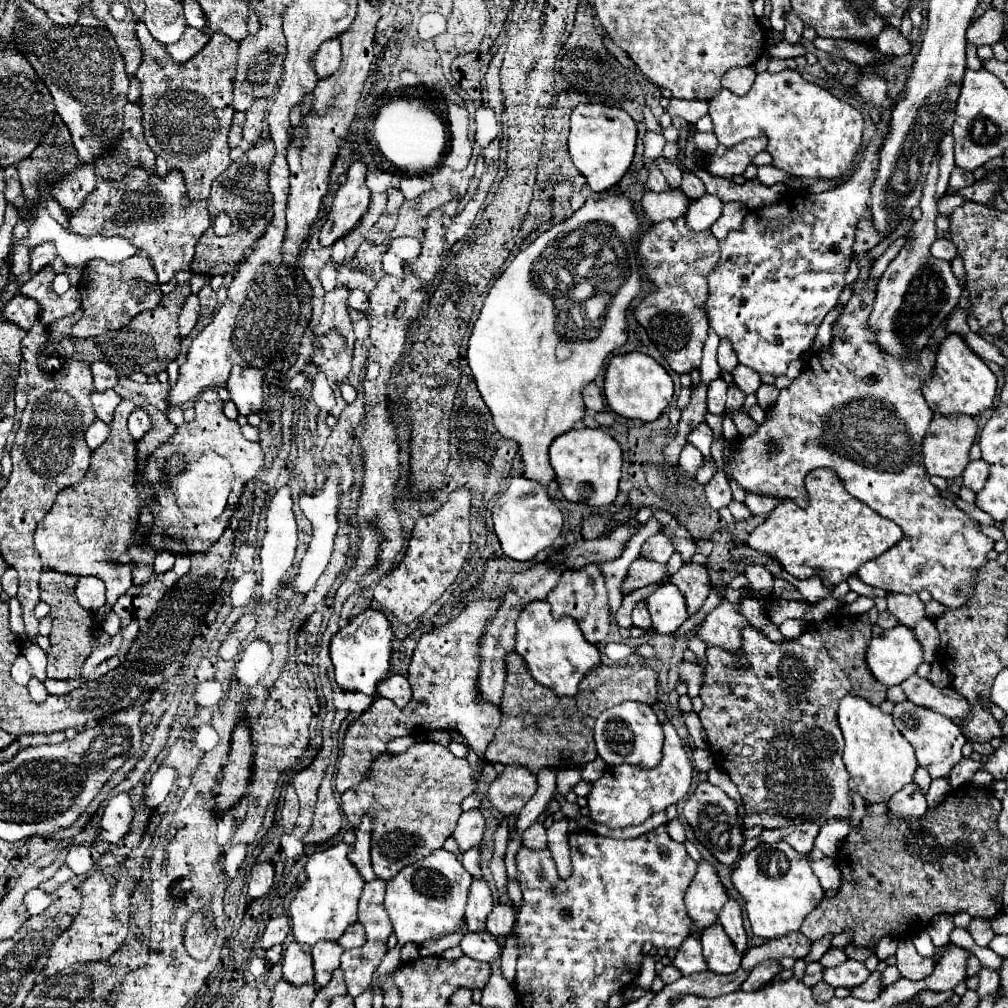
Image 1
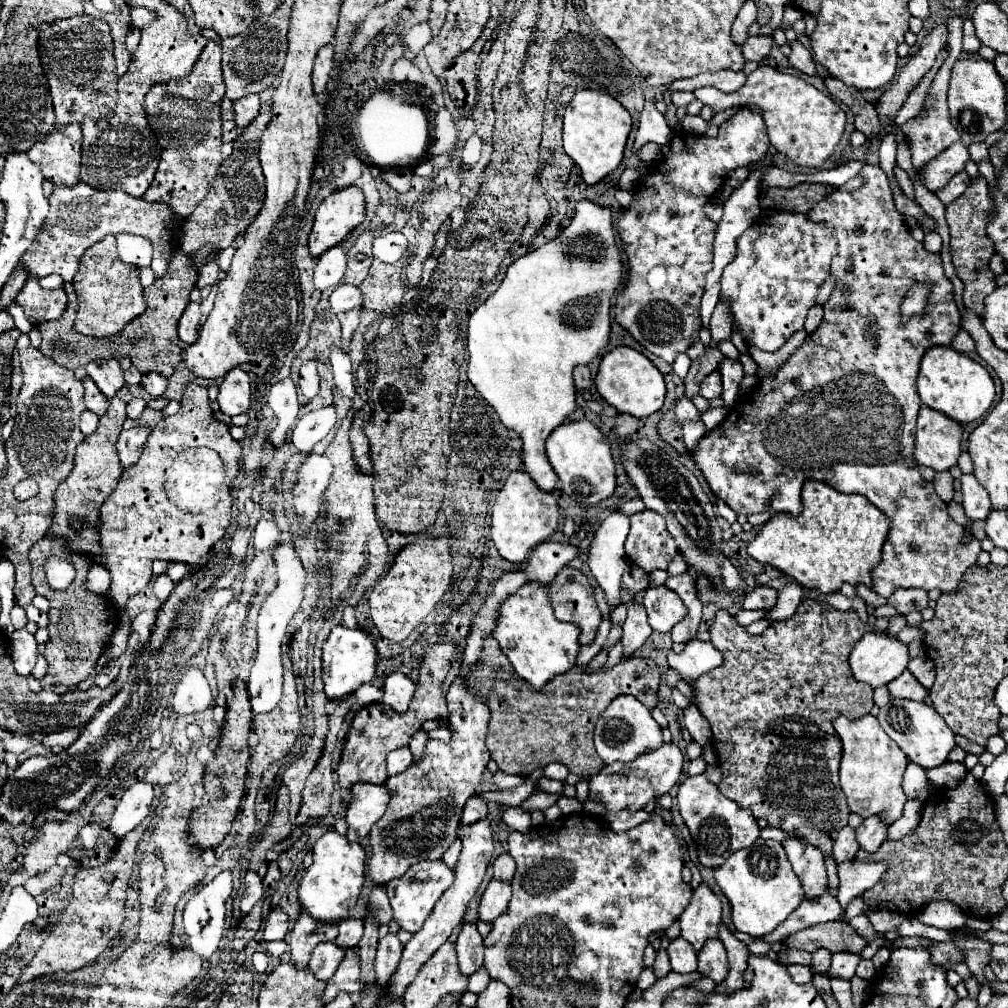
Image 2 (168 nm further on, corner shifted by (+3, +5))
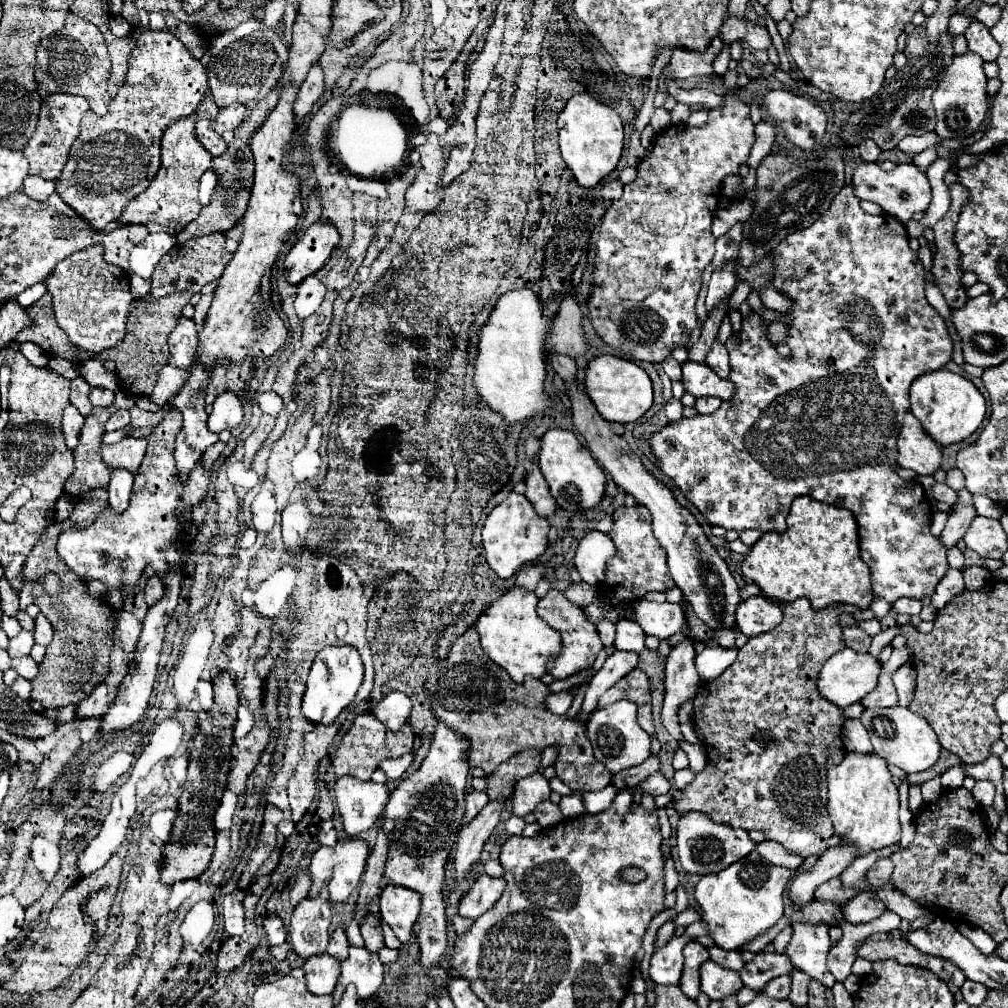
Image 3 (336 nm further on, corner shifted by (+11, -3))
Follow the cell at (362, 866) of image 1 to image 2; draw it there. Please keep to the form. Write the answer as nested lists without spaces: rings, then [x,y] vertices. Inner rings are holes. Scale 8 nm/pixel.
[[[359,782],[351,786],[353,800],[347,806],[347,838],[349,840],[363,840],[371,826],[385,814],[385,808],[389,804],[389,792],[385,784],[367,784]]]

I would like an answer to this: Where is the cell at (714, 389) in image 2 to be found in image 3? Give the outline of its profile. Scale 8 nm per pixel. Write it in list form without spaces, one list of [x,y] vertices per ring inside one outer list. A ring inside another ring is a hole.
[[[685,362],[683,366],[683,386],[685,392],[693,394],[695,398],[703,396],[717,396],[721,400],[731,400],[735,394],[735,384],[731,380],[721,380],[707,368],[707,364],[697,364],[697,362]]]

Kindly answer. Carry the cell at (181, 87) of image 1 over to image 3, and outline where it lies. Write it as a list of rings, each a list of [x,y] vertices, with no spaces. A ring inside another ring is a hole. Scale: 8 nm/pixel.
[[[195,112],[191,116],[175,120],[161,138],[161,168],[157,176],[151,180],[149,188],[135,196],[127,208],[123,210],[123,216],[119,218],[121,224],[145,224],[149,232],[165,232],[165,234],[179,234],[191,220],[195,220],[201,212],[199,204],[199,178],[205,170],[211,168],[213,156],[203,148],[195,134]]]

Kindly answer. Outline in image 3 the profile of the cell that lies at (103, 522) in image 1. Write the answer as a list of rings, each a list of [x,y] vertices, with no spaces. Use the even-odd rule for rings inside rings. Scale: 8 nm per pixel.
[[[119,392],[115,396],[115,402],[107,408],[93,408],[91,410],[91,416],[85,418],[85,424],[83,424],[83,432],[79,436],[79,446],[75,448],[75,470],[73,474],[69,476],[69,480],[65,482],[63,486],[63,494],[73,502],[73,504],[79,504],[85,500],[85,494],[97,490],[97,488],[105,488],[107,486],[107,480],[109,480],[109,468],[107,464],[103,462],[101,458],[101,446],[103,446],[103,434],[105,434],[105,422],[109,420],[111,414],[115,414],[117,410],[129,410],[133,404],[137,402],[135,396],[129,396],[125,392]]]

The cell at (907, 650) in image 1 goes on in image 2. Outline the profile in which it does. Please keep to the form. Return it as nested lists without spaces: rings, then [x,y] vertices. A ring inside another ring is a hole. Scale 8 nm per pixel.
[[[869,632],[865,634],[849,654],[849,668],[855,680],[879,688],[889,684],[909,664],[909,650],[903,642]]]

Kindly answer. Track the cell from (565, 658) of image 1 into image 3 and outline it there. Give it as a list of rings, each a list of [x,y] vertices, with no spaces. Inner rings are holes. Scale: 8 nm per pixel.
[[[515,588],[503,594],[489,610],[485,610],[475,628],[481,636],[481,646],[483,652],[499,664],[517,684],[523,684],[527,676],[541,678],[547,674],[547,662],[555,660],[563,648],[559,632],[549,628],[539,616],[537,616],[537,606],[539,598],[535,592],[529,592],[525,588]]]

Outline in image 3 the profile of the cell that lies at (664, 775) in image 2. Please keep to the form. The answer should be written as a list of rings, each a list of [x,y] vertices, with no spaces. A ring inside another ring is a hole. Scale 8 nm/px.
[[[655,772],[655,774],[651,774],[647,780],[643,780],[643,782],[641,782],[637,788],[633,788],[633,790],[641,790],[641,792],[647,792],[647,794],[651,794],[651,796],[659,796],[659,794],[667,794],[669,788],[671,788],[669,780],[667,780],[661,772]]]

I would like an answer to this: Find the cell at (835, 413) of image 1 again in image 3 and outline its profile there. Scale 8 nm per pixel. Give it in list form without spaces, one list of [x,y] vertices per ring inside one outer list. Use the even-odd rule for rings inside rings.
[[[853,184],[843,186],[839,196],[835,196],[835,200],[831,202],[829,210],[823,212],[823,216],[819,216],[819,220],[815,220],[809,228],[789,234],[777,248],[773,248],[773,252],[779,256],[779,260],[777,260],[779,288],[777,290],[781,290],[785,296],[789,296],[795,302],[793,312],[789,312],[789,316],[793,318],[793,324],[791,324],[787,342],[773,346],[767,340],[765,324],[759,320],[759,316],[755,312],[751,312],[749,318],[743,320],[741,332],[731,336],[725,342],[727,352],[729,352],[729,364],[731,364],[729,380],[735,384],[735,396],[731,400],[725,400],[721,404],[721,408],[709,416],[697,414],[695,418],[681,418],[677,424],[667,424],[663,430],[659,430],[651,436],[651,448],[653,448],[655,456],[659,458],[659,468],[675,480],[675,484],[683,490],[687,500],[691,500],[699,508],[699,512],[707,518],[707,522],[723,526],[727,530],[733,528],[733,530],[741,532],[745,528],[755,528],[759,532],[771,532],[771,530],[785,532],[785,518],[789,514],[793,498],[797,498],[797,496],[811,496],[813,500],[843,506],[843,508],[851,510],[857,518],[859,532],[861,532],[861,540],[859,540],[861,558],[871,568],[873,594],[875,594],[875,598],[885,598],[889,604],[893,604],[901,596],[909,596],[909,598],[917,598],[917,600],[921,600],[923,596],[931,596],[935,586],[941,582],[941,578],[949,570],[949,564],[945,558],[947,548],[943,546],[939,536],[931,534],[933,508],[925,496],[925,490],[921,490],[921,486],[917,482],[907,482],[907,480],[899,478],[899,474],[895,470],[897,470],[897,436],[899,436],[903,418],[909,412],[909,386],[917,376],[943,368],[951,360],[953,342],[951,342],[951,336],[947,332],[943,318],[925,298],[925,270],[923,270],[923,264],[921,264],[917,252],[913,252],[909,248],[909,236],[903,228],[903,222],[895,220],[895,216],[871,216],[871,214],[863,212],[859,206],[859,198],[855,196],[855,188],[851,188],[851,186]],[[787,260],[795,260],[795,262],[799,262],[799,266],[791,268],[785,264]],[[801,270],[807,270],[807,274],[801,276]],[[783,280],[791,280],[791,282],[787,286],[781,286]],[[919,506],[921,506],[921,516],[919,516]]]

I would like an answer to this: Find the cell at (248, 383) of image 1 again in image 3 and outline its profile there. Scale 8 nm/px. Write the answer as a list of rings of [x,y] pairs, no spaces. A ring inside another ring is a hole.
[[[221,392],[215,402],[213,410],[209,414],[207,426],[211,432],[221,432],[221,430],[233,430],[239,422],[243,420],[243,404],[237,398],[235,392]]]

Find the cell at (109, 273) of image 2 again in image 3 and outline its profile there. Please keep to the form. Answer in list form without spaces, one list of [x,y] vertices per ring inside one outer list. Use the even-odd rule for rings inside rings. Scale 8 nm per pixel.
[[[99,244],[61,260],[45,284],[53,294],[53,310],[59,328],[67,334],[73,346],[97,354],[113,348],[125,338],[129,306],[133,302],[129,292],[129,274],[115,264],[107,264]]]

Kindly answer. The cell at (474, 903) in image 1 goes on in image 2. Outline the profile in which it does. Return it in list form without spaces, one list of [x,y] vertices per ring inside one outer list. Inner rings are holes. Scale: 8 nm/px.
[[[463,924],[463,930],[455,946],[459,958],[459,972],[463,972],[463,976],[469,978],[483,964],[483,938],[477,932],[475,924]]]

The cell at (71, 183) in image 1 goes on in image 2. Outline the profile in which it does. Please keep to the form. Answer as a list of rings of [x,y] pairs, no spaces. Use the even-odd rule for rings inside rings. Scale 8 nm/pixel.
[[[55,126],[27,154],[41,164],[43,176],[55,186],[77,184],[81,168],[81,126]]]

